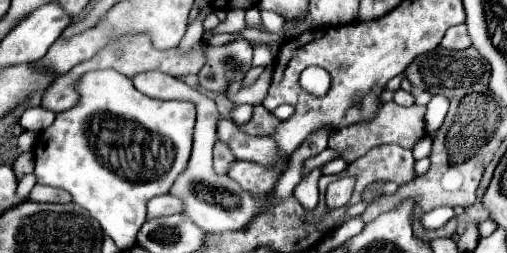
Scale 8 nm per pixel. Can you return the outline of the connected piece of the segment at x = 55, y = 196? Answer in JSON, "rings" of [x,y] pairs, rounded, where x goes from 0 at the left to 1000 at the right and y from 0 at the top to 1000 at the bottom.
{"rings":[[[69,735],[61,751],[61,798],[140,798],[140,775],[116,743]]]}

